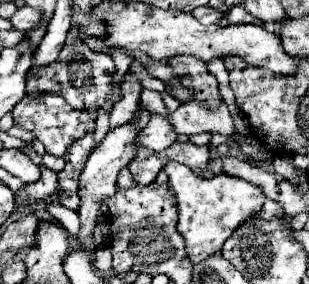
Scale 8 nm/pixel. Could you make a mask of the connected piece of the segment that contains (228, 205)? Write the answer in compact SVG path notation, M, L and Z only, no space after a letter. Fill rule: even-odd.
M176 161L166 163L164 173L168 175L168 185L178 199L176 229L186 241L186 253L192 263L200 263L208 255L218 253L228 235L232 235L232 231L240 223L244 223L244 219L256 215L264 203L264 193L260 191L260 187L244 179L236 179L224 173L214 175L212 179L202 179L194 175L186 165L180 165Z

